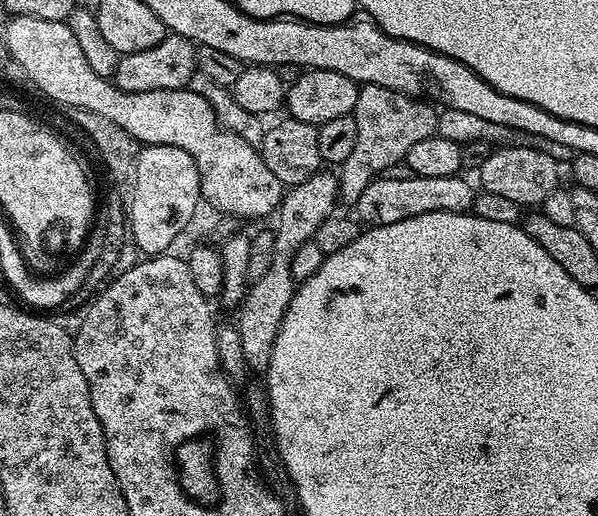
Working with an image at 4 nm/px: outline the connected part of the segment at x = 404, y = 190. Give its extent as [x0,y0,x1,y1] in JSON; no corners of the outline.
[355,175,475,226]

